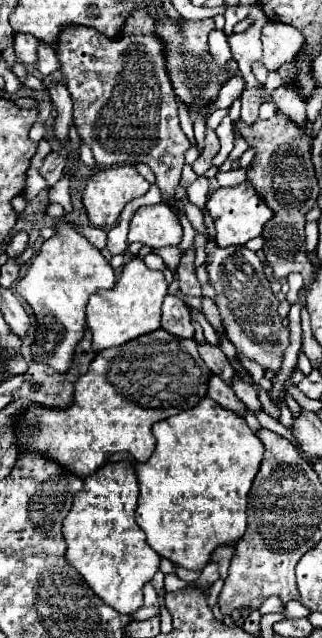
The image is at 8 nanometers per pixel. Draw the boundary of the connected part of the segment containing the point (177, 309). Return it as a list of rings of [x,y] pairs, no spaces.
[[[167,295],[163,301],[163,329],[177,337],[193,337],[193,325],[187,307],[175,295]]]

